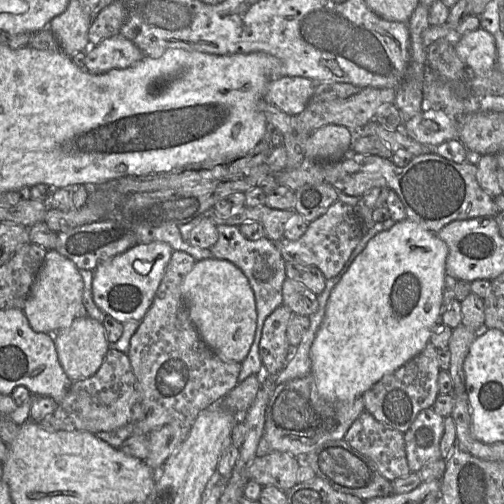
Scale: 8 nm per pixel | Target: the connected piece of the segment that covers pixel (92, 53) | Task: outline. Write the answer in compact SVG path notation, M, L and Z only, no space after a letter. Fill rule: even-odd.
M116 35L87 50L85 69L92 74L103 74L112 69L130 67L144 56L132 41Z

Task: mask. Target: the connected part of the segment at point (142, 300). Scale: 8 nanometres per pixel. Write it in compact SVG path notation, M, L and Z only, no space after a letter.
M153 241L147 244L137 244L126 252L99 264L93 271L92 282L93 300L97 307L122 324L129 320L141 321L153 303L173 251L168 243Z

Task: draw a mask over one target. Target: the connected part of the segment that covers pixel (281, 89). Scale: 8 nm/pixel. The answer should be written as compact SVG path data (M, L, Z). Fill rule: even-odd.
M284 76L272 80L264 100L289 115L301 113L313 96L316 83L299 76Z

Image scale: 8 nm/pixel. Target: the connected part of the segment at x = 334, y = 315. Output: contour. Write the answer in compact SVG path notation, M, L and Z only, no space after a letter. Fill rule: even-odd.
M406 218L396 222L390 229L376 234L369 240L365 249L354 259L339 282L333 287L325 307L323 320L316 332L310 348L311 375L318 394L328 402L349 402L362 396L385 375L395 372L409 360L423 351L429 342L434 327L441 322L442 296L444 277L446 275L446 259L448 246L437 233L424 229L419 224Z

